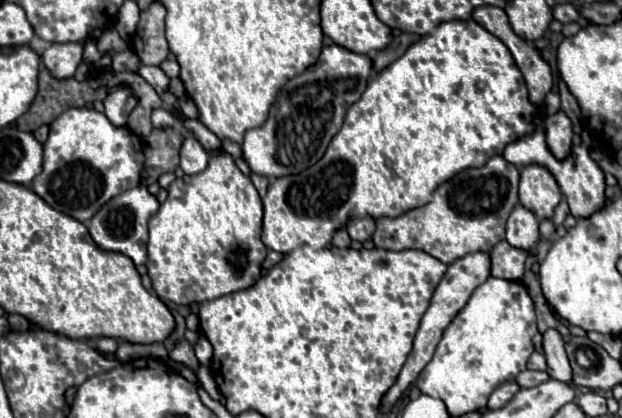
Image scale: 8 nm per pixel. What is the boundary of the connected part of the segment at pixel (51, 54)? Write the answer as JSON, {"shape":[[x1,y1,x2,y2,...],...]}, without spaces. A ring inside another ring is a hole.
{"shape":[[65,42,65,44,51,44,43,54,45,66,51,70,55,78,71,78,75,68,83,60,83,42]]}

